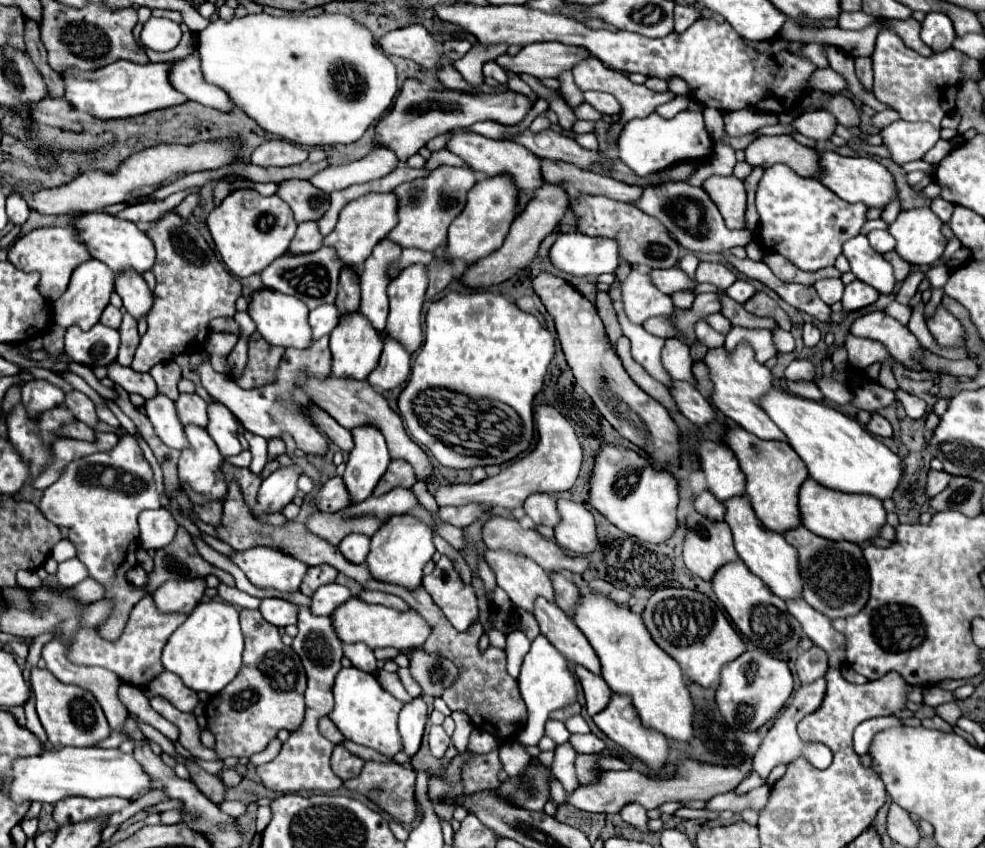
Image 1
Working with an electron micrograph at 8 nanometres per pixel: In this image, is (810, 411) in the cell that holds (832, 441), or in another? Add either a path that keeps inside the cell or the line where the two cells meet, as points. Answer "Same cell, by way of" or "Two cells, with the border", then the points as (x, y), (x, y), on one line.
Same cell, by way of (828, 441)

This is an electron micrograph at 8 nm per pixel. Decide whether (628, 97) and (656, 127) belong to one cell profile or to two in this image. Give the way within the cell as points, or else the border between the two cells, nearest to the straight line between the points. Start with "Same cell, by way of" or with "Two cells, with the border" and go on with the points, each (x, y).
Two cells, with the border (617, 141), (618, 135), (627, 122), (635, 118), (646, 118), (649, 114), (654, 113)

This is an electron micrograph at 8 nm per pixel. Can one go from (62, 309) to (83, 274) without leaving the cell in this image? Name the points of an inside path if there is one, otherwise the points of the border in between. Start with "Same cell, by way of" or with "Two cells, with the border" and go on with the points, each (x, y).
Same cell, by way of (73, 292)

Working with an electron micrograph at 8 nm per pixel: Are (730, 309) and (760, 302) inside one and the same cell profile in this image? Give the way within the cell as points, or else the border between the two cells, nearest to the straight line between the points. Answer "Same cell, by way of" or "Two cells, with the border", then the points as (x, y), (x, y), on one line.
Two cells, with the border (743, 304), (743, 306), (747, 309), (747, 312), (751, 312), (751, 314), (756, 314), (760, 317), (772, 318), (776, 322), (776, 325)

